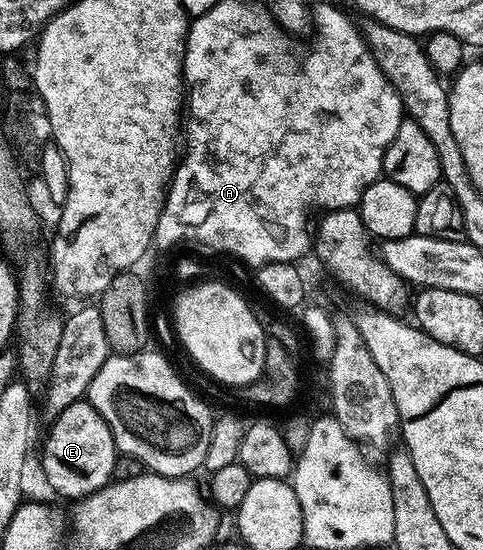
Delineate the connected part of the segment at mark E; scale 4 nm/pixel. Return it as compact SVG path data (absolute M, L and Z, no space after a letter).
M85 399L76 400L72 406L57 413L53 420L54 425L42 448L42 472L51 490L67 496L70 502L77 502L111 483L116 472L114 463L120 460L120 453L114 447L112 434L98 411Z

